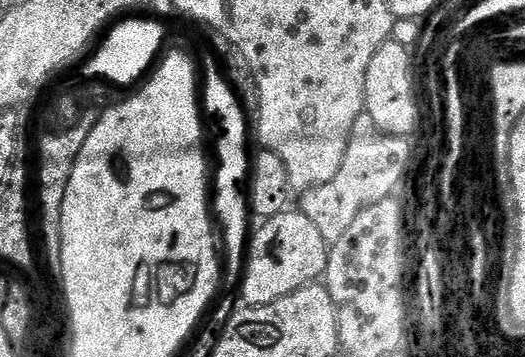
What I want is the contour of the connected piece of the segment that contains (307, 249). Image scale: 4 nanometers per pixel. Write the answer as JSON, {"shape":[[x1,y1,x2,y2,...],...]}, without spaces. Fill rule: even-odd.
{"shape":[[288,208,282,214,266,219,259,231,254,231,249,242,249,253,245,258,245,269,242,271,243,298,247,306,264,306,273,304,293,292,297,292,302,286,312,285,316,280,324,277,327,269,327,252,329,243,321,231,305,216,302,209]]}

